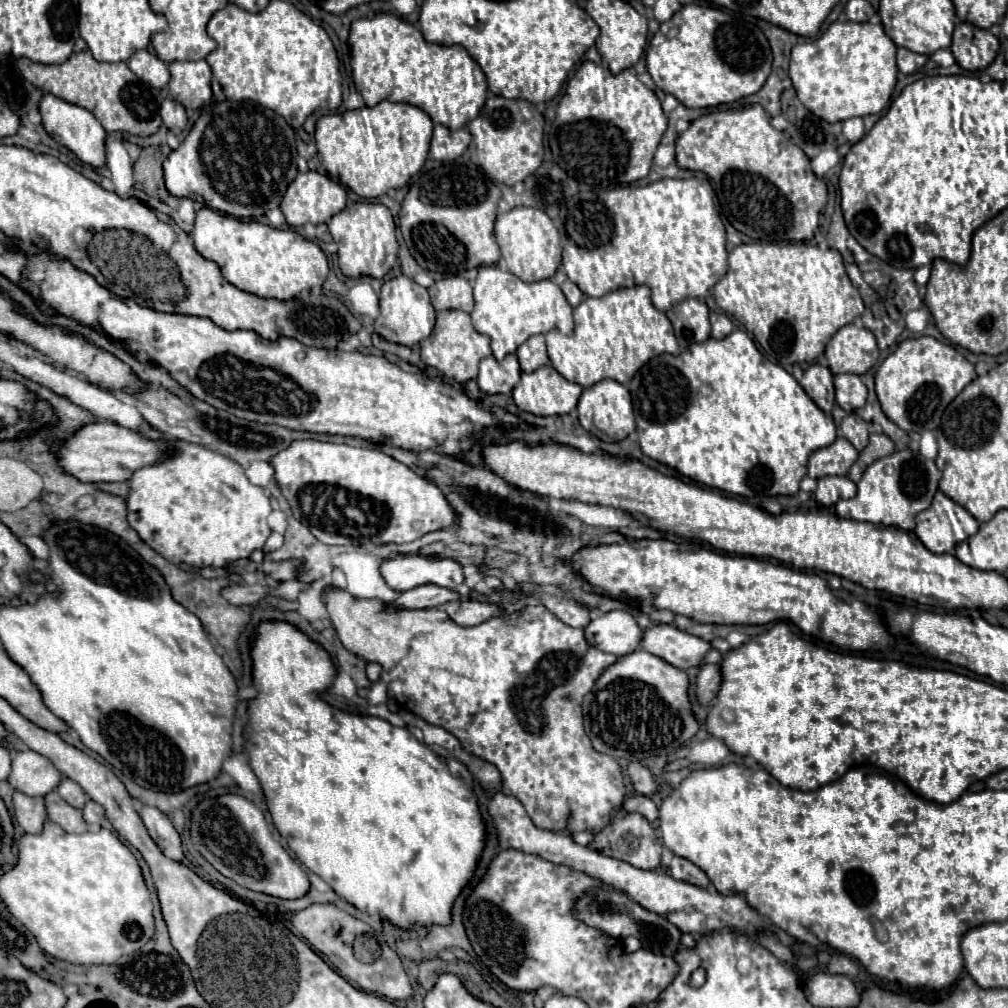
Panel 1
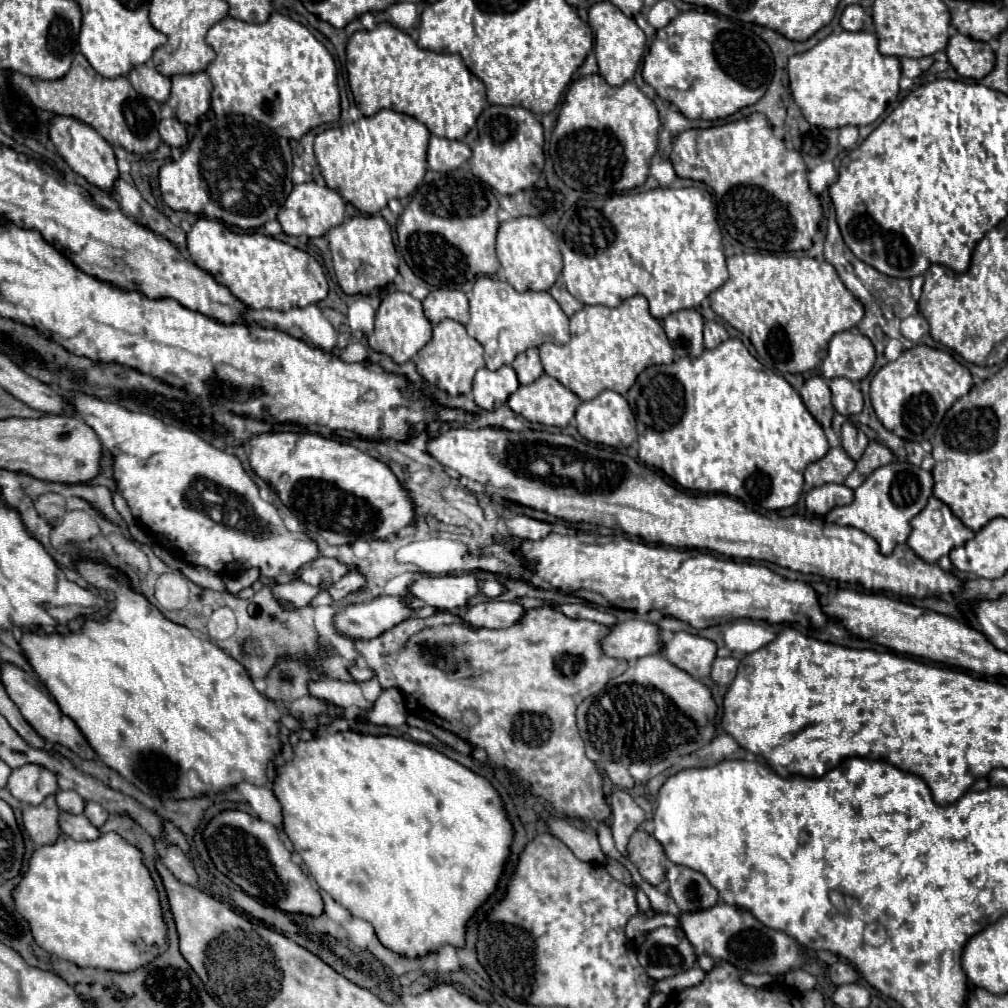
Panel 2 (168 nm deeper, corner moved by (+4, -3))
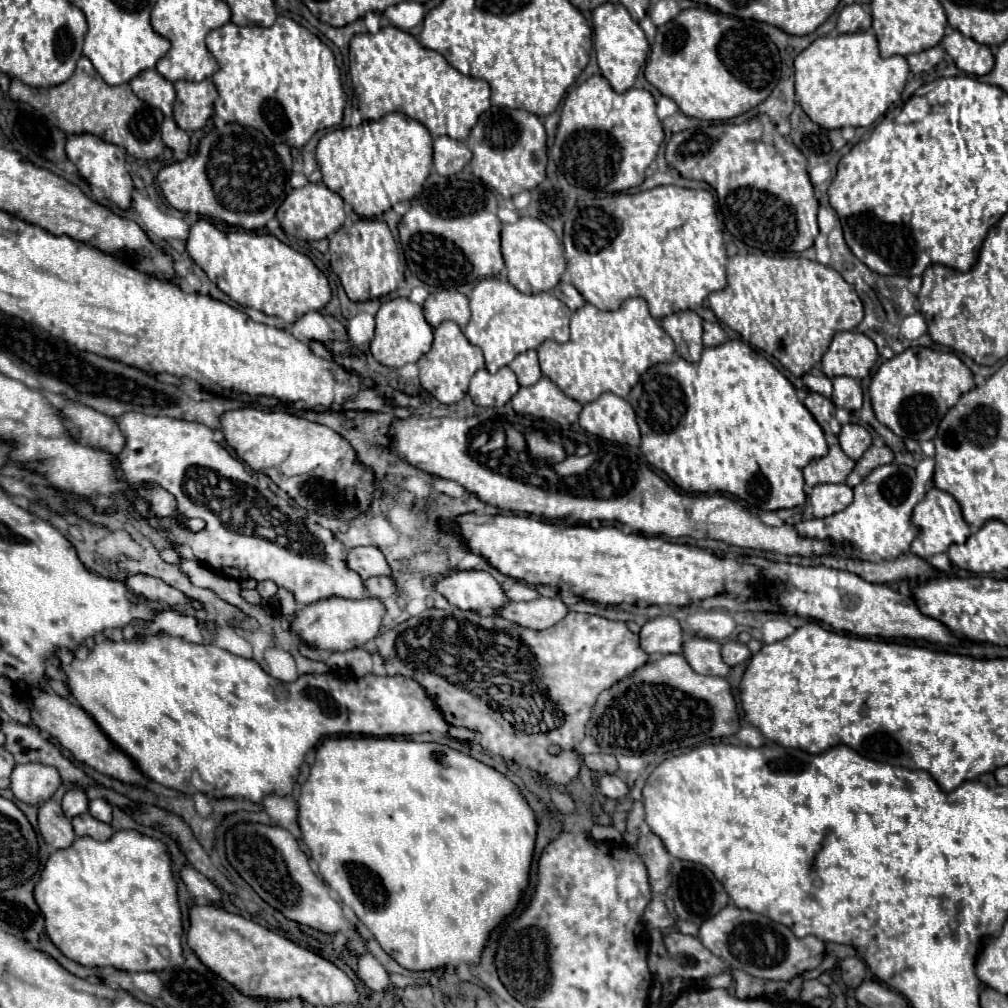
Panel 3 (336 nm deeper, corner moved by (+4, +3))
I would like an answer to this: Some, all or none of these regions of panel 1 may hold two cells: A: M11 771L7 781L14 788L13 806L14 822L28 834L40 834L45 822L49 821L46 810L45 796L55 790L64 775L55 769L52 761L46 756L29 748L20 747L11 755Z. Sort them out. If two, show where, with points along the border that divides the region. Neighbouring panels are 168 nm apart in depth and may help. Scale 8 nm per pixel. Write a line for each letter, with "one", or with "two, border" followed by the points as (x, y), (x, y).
A: two, border (15, 791), (30, 795), (44, 797)

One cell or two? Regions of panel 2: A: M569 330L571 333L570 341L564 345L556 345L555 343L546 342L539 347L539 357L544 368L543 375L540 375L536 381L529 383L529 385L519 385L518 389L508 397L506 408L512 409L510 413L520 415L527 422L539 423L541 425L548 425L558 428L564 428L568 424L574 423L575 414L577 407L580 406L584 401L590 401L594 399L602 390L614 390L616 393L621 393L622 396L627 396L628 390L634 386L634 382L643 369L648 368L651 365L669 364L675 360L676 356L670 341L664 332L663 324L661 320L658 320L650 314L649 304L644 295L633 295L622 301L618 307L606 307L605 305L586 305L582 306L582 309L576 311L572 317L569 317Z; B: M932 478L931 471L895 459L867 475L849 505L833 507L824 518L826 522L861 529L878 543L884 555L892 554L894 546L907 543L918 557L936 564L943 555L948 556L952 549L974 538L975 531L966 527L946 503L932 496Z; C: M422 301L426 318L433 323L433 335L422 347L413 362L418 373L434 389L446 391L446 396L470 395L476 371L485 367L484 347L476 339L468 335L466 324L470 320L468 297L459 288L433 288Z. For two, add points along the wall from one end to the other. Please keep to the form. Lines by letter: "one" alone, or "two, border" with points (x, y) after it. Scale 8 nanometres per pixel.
A: two, border (544, 373), (559, 380), (583, 401)
B: two, border (931, 495), (926, 501), (925, 507), (909, 521), (910, 532), (907, 536), (907, 542)
C: two, border (433, 324), (444, 318), (453, 318), (465, 325)

